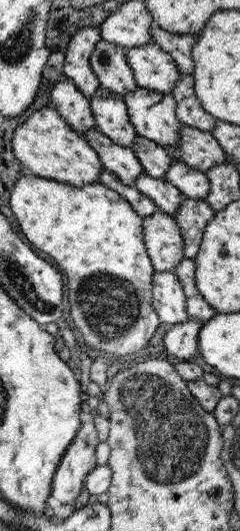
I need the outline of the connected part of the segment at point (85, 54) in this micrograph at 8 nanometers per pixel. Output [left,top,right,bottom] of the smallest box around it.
[63,25,100,99]

